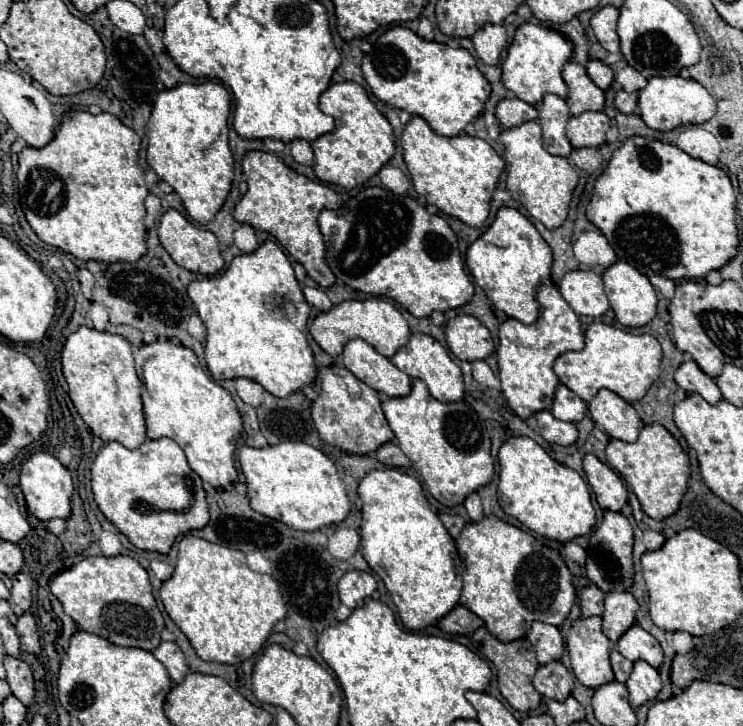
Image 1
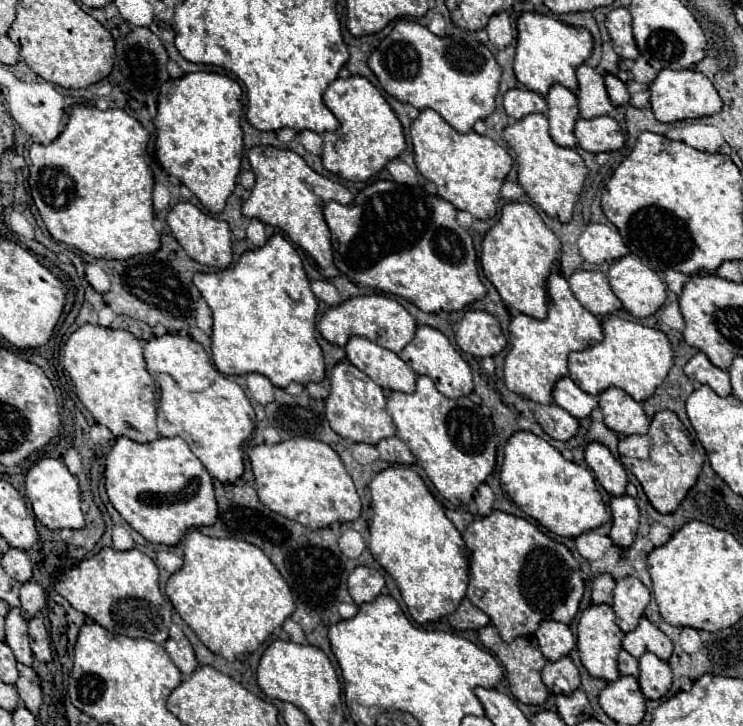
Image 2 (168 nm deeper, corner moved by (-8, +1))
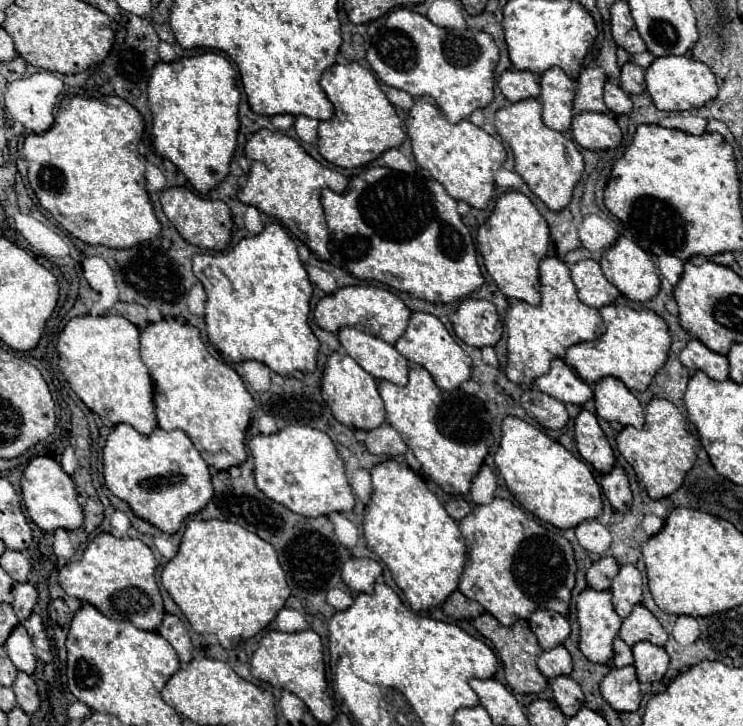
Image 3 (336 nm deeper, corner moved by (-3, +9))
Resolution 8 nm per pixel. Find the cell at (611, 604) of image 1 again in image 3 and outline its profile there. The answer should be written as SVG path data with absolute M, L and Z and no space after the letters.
M623 565L611 581L613 607L619 617L629 617L631 609L641 603L641 573L633 565Z

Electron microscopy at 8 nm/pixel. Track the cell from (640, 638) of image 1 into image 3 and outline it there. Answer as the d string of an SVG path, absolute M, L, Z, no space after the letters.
M635 605L633 613L623 619L619 637L633 647L639 641L649 641L653 645L665 645L667 641L667 633L661 627L661 623L651 615L651 611L647 611L643 605Z

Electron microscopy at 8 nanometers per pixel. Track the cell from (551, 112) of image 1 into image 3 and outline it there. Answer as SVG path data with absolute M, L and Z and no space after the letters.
M553 67L541 75L539 85L541 85L539 101L543 105L545 125L559 133L565 133L571 127L573 119L575 81L567 77L559 67Z

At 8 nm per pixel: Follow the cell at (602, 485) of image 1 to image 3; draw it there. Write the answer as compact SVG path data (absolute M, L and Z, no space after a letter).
M581 411L575 419L575 443L579 455L593 465L599 473L609 473L615 467L613 449L607 443L605 433L597 425L597 419L589 411Z

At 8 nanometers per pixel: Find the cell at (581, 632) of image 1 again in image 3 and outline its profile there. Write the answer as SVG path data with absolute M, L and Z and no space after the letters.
M587 587L577 597L579 621L579 649L593 661L607 665L613 661L613 639L621 629L621 617L611 605L609 591L595 591Z

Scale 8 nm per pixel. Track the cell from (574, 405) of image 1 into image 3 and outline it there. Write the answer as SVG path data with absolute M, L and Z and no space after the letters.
M553 359L549 373L537 377L533 385L561 403L583 405L585 401L593 399L591 387L583 379L575 377L573 369L569 369L563 359Z

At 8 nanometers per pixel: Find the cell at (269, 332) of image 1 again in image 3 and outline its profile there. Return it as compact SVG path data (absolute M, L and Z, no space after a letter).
M279 222L265 225L265 229L255 237L241 239L229 253L195 255L193 273L207 293L205 324L209 343L227 363L259 361L283 377L293 375L293 371L315 371L319 341L309 325L313 285L307 279L307 271L301 263L293 236Z

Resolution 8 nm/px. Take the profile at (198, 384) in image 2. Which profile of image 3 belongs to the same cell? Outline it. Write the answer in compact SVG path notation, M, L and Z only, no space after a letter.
M163 319L159 323L151 323L141 331L141 359L149 367L153 383L155 383L155 409L157 409L157 423L165 431L185 431L193 445L197 447L199 455L205 459L207 465L215 467L217 471L227 471L235 465L241 465L247 459L245 453L245 431L251 421L253 413L253 397L249 395L243 379L225 365L223 361L217 361L207 347L201 341L199 329L191 325L181 325L171 319Z

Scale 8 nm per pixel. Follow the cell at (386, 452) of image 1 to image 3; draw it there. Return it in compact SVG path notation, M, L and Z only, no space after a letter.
M387 423L377 427L377 429L367 431L365 445L367 445L367 451L373 453L373 455L397 457L397 455L403 455L407 451L407 445L401 439L401 435Z

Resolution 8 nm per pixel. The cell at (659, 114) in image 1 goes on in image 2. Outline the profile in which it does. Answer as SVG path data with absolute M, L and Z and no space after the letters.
M662 69L656 75L656 79L652 81L650 91L652 91L652 97L650 97L652 111L654 111L656 119L662 121L662 123L674 123L674 121L684 121L684 119L700 119L700 117L714 115L722 109L722 99L718 95L718 91L714 89L712 81L700 71Z

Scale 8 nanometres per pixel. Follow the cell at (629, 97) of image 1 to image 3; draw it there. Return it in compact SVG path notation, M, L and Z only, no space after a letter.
M625 63L621 67L621 87L625 93L643 93L645 91L645 81L643 81L645 69L635 65L635 63Z

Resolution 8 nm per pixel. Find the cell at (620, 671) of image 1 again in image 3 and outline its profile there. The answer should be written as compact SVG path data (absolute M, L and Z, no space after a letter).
M619 637L615 639L615 659L613 659L613 665L615 667L625 667L625 665L631 665L633 663L633 653L631 653L631 647L625 645Z

